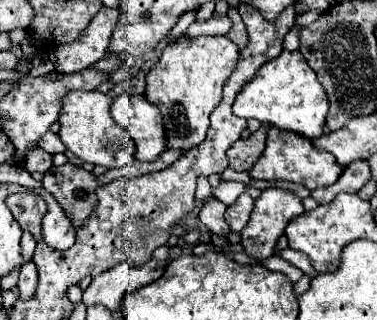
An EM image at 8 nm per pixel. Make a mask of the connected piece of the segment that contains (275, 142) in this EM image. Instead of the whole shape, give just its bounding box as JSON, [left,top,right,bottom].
[249,127,343,191]

